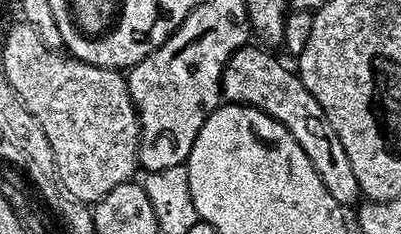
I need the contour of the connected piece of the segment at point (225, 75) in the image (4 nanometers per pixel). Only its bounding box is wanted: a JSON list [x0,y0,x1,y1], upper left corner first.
[222,46,360,206]

